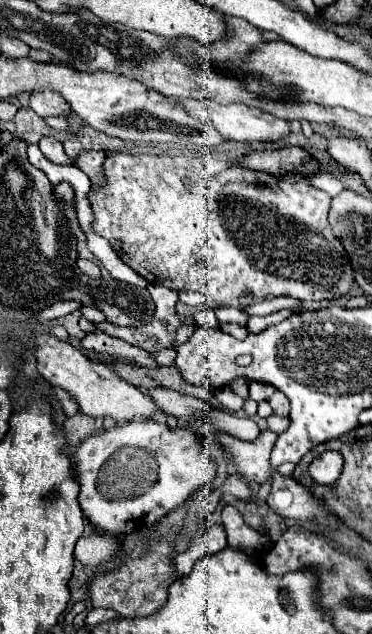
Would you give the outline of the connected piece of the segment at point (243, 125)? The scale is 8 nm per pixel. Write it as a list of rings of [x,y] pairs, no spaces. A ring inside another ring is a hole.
[[[173,99],[177,105],[183,105],[183,109],[187,109],[191,113],[191,117],[195,117],[197,121],[211,121],[215,125],[215,129],[225,137],[225,139],[233,139],[233,141],[279,141],[289,133],[289,123],[265,113],[257,107],[249,107],[243,103],[229,103],[229,105],[221,105],[217,101],[211,99]]]

